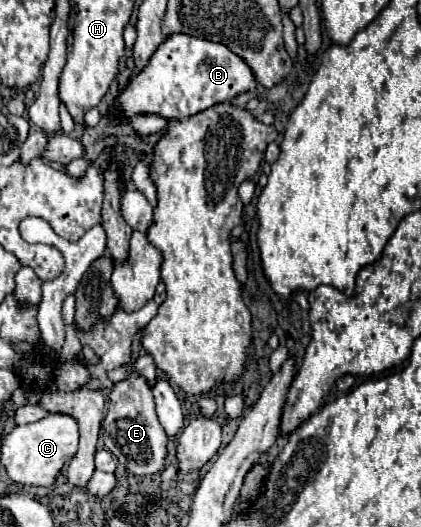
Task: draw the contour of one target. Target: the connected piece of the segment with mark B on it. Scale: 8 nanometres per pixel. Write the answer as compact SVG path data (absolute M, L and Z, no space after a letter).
M172 34L158 46L146 68L130 78L108 114L114 118L124 116L128 120L138 114L160 114L166 120L184 120L220 102L230 102L242 92L252 92L254 88L256 80L252 70L224 44L186 34Z

